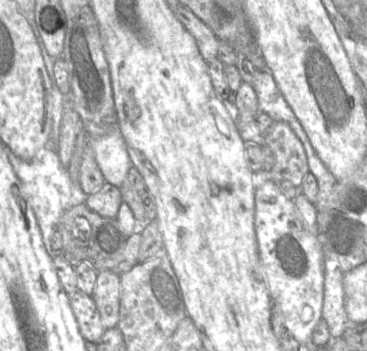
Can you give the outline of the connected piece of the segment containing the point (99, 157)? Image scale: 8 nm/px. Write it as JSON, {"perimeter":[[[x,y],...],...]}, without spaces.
{"perimeter":[[[116,127],[101,137],[89,136],[89,141],[105,182],[118,188],[122,187],[127,180],[132,163],[120,130]]]}

